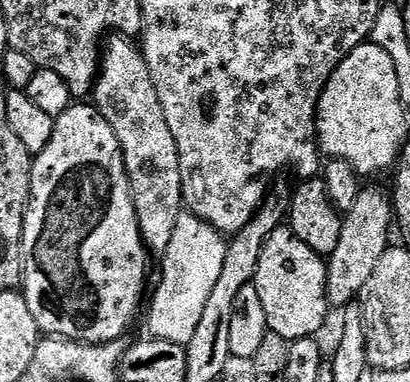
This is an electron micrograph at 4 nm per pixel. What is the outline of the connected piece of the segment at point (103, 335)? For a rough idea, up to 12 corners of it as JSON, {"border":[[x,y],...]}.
{"border":[[55,118],[32,163],[22,293],[102,346],[148,282],[114,128]]}

